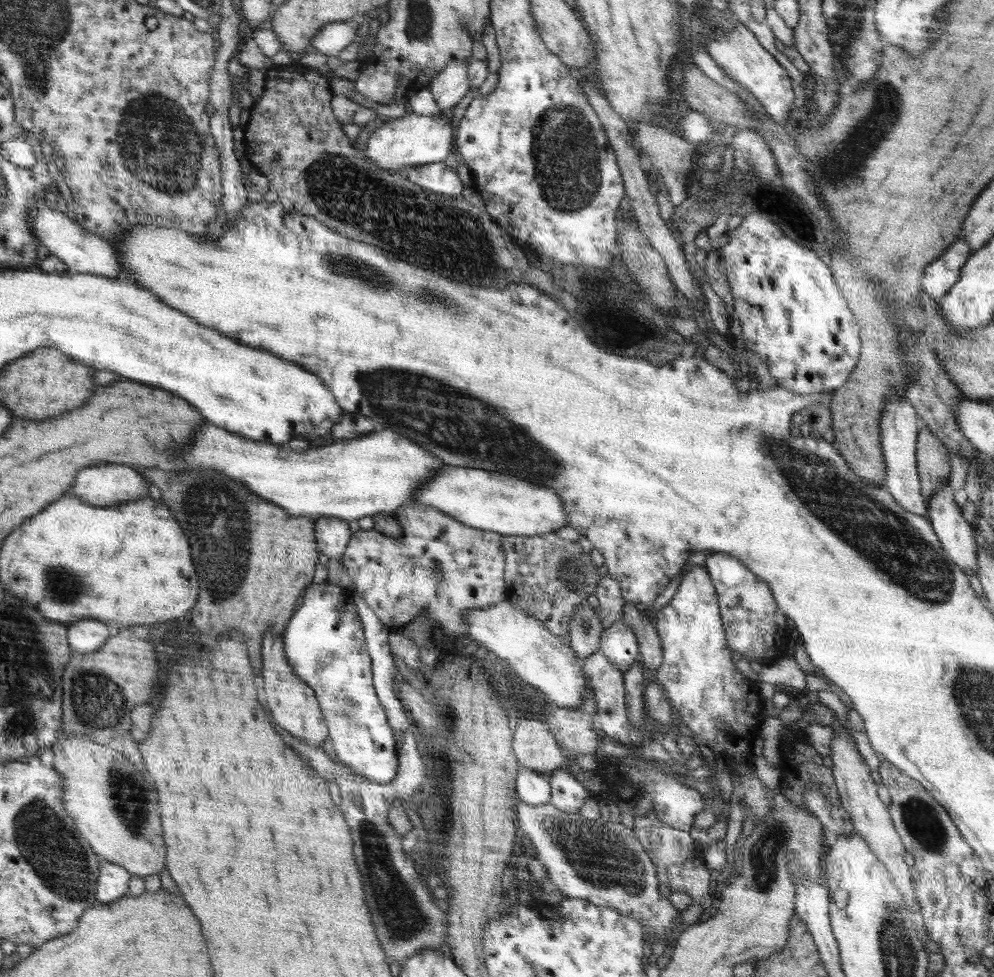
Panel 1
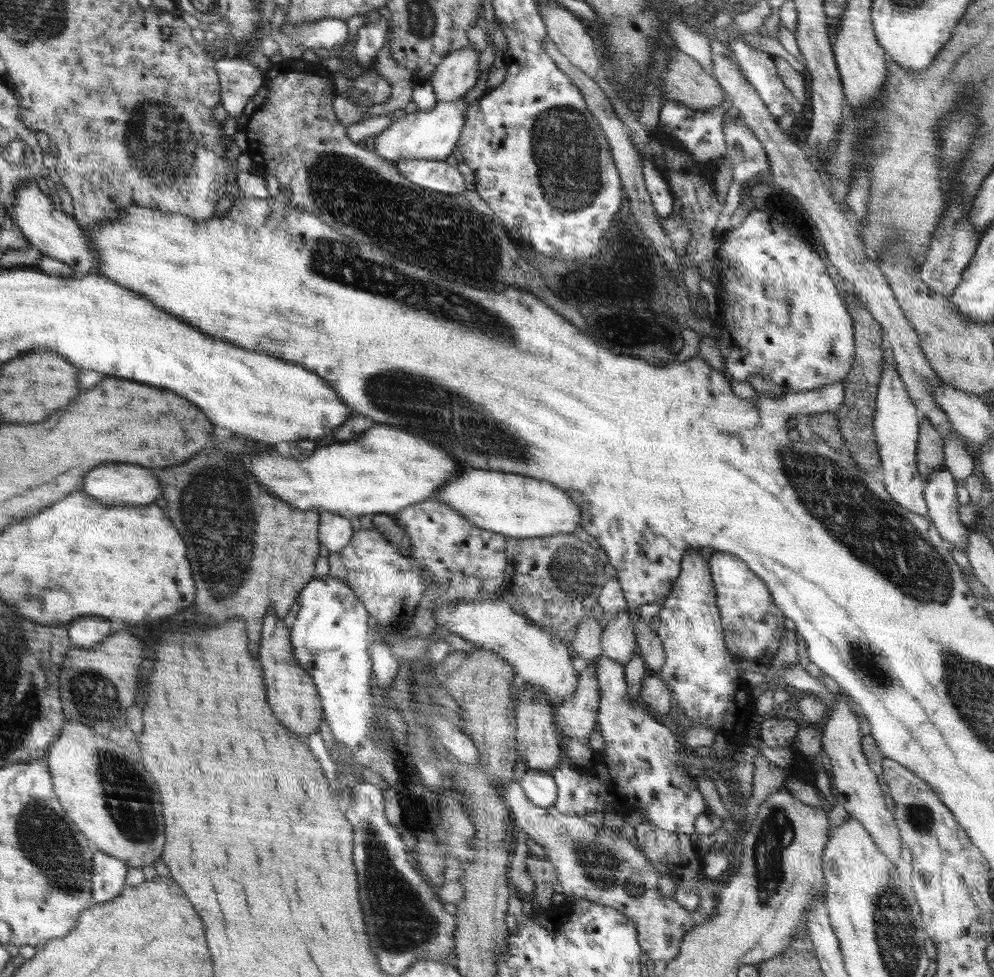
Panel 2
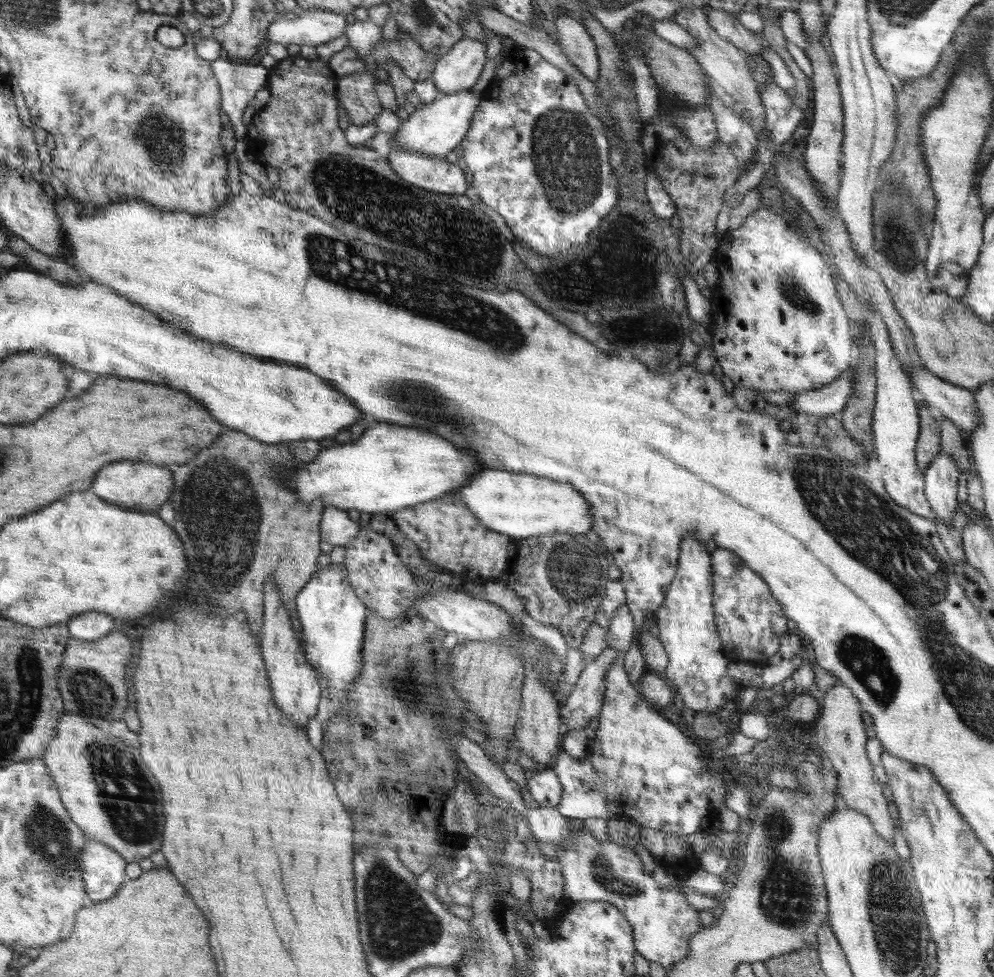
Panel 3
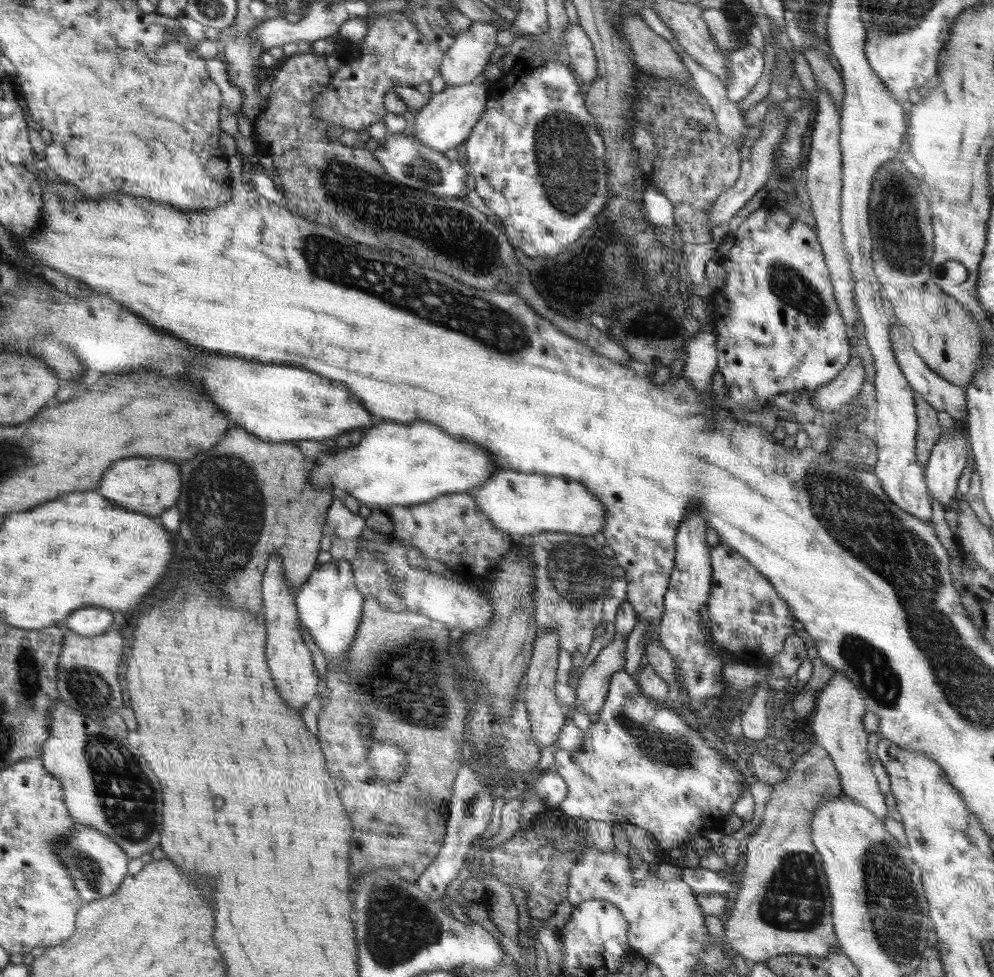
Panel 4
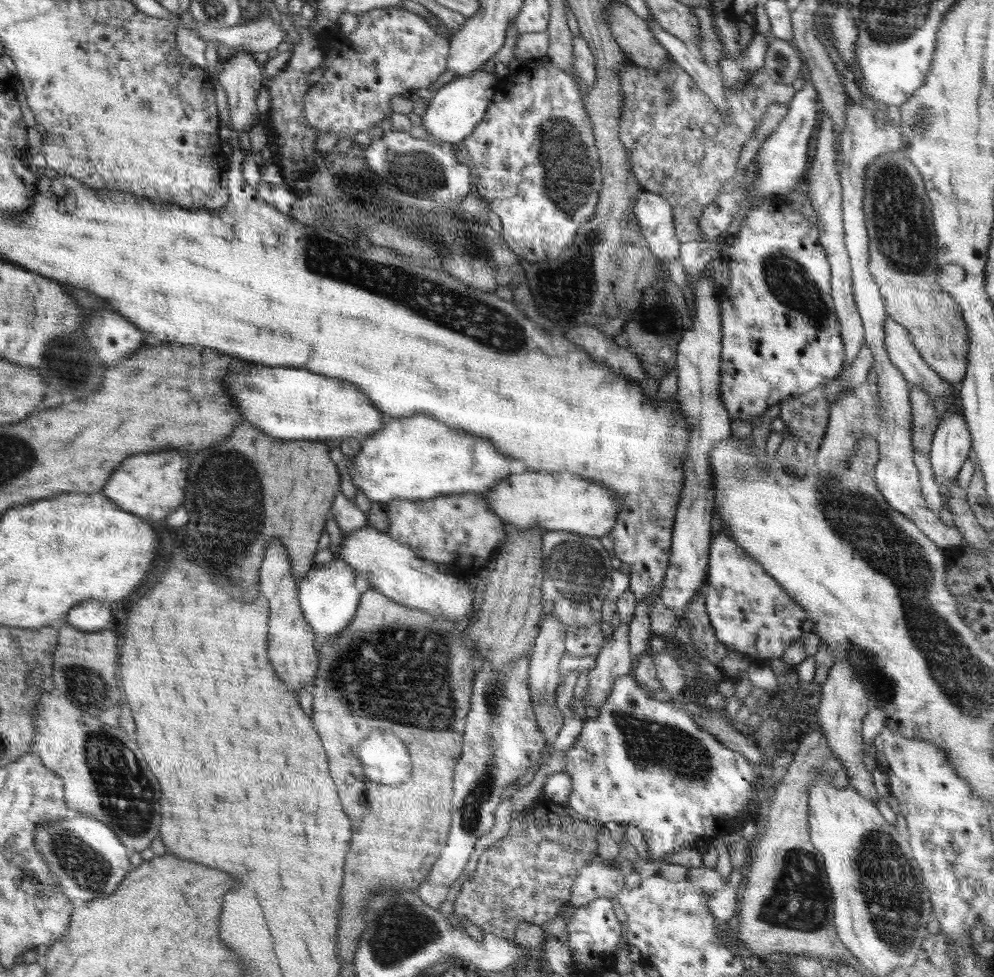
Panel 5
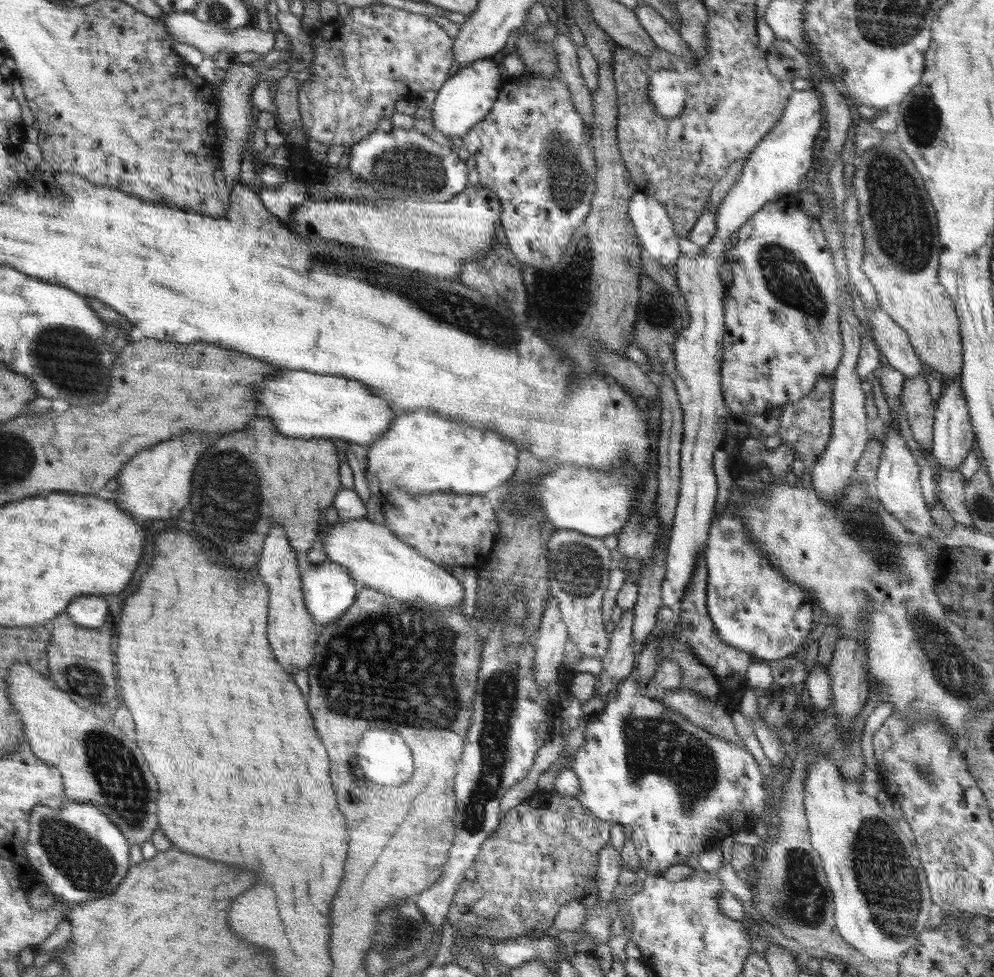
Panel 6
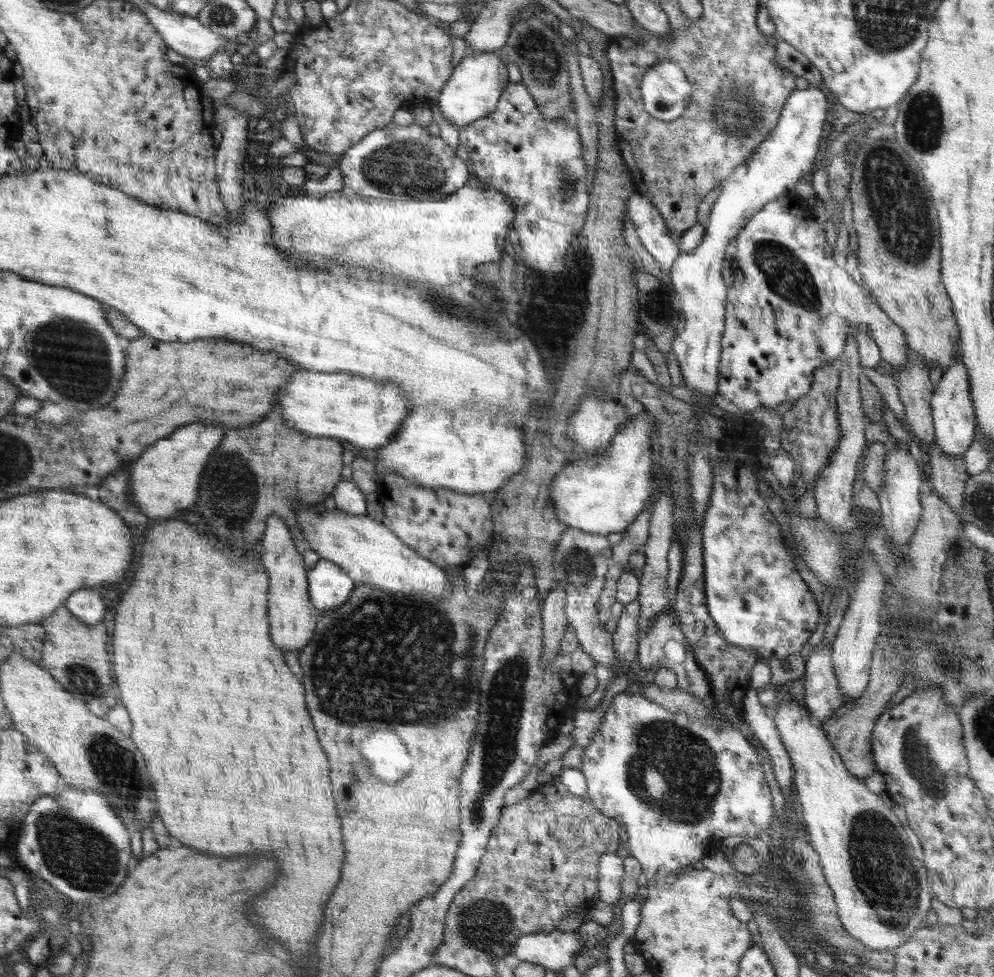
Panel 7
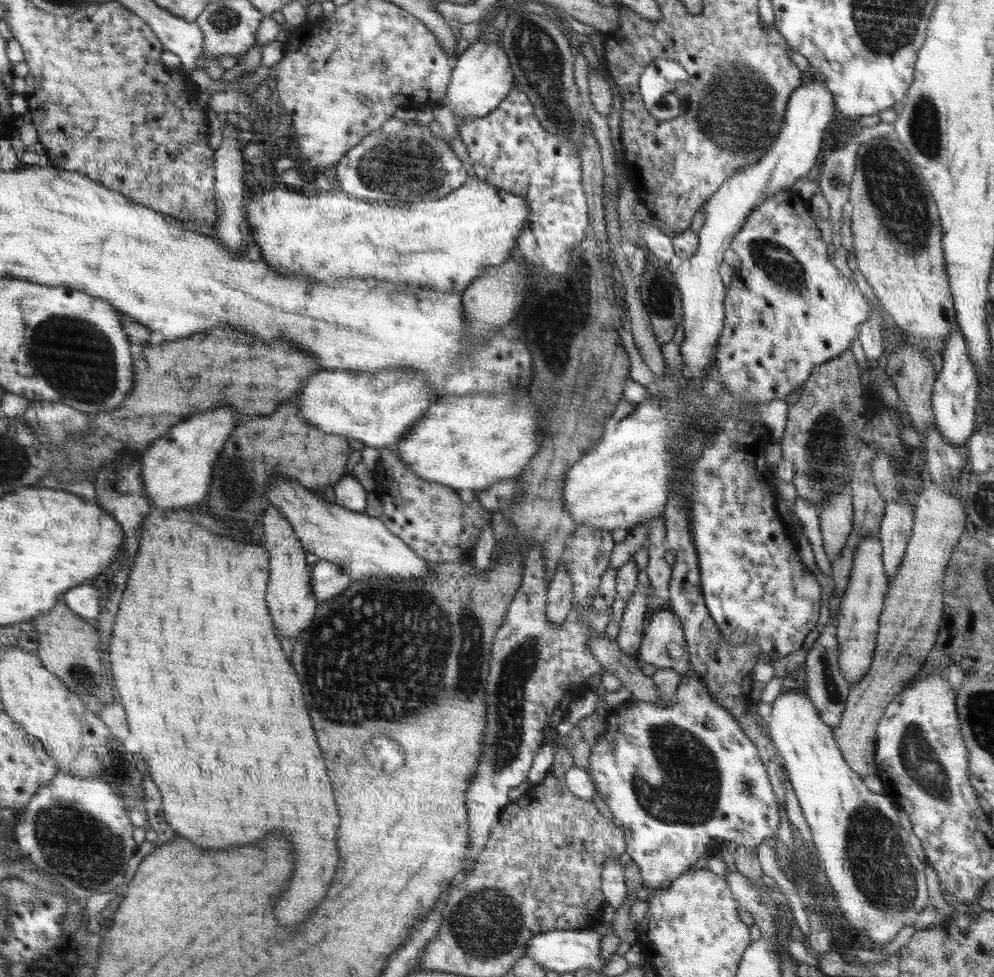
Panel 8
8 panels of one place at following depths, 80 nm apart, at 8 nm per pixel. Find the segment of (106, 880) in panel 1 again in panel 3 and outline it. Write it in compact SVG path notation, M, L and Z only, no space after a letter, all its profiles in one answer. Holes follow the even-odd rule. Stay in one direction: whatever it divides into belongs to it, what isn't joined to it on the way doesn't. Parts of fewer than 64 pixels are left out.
M87 838L78 861L90 903L112 899L126 882L124 868L128 867L125 857L104 843Z

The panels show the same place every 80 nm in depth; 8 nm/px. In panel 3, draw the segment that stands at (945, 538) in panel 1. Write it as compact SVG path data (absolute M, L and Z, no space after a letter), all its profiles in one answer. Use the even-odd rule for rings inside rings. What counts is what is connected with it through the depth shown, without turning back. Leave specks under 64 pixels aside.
M941 450L925 470L925 497L936 515L950 528L954 511L961 506L957 500L957 484L961 470L947 452Z

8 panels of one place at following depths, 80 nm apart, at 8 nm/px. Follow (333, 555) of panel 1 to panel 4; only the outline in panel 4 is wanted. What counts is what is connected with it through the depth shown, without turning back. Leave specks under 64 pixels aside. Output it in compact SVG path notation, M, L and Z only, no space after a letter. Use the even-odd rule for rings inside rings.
M341 498L334 500L333 506L327 512L326 528L332 530L332 536L342 540L346 544L351 544L358 540L365 530L365 520L357 513L351 512Z

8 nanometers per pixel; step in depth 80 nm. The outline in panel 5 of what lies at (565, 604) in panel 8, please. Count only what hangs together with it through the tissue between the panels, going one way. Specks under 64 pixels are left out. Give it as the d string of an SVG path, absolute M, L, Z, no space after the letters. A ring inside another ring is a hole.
M546 618L540 622L539 633L535 638L535 643L531 656L529 657L528 688L531 692L533 711L537 718L540 730L544 738L554 741L563 725L562 712L556 706L556 689L559 682L559 664L565 655L565 636L567 626L555 618Z

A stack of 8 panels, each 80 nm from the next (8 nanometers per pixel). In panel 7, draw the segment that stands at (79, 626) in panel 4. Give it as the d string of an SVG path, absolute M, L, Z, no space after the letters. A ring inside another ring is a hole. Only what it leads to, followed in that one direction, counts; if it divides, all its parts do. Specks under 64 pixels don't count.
M84 588L82 592L70 594L64 607L89 625L98 624L104 618L104 610L106 610L100 594L94 590L88 590L88 588Z

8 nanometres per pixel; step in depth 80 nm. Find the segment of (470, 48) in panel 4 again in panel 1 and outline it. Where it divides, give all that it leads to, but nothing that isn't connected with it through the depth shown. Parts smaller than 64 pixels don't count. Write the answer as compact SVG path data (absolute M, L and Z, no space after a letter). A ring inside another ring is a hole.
M453 62L446 66L433 81L430 93L441 111L450 111L469 92L469 69L466 62Z

